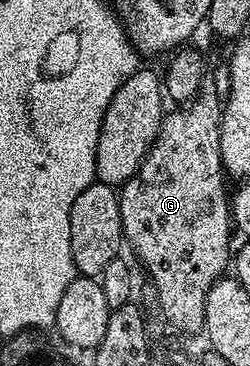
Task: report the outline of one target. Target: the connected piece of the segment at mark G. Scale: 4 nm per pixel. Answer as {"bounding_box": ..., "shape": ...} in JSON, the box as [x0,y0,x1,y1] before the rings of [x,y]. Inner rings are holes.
{"bounding_box":[118,73,232,331],"shape":[[[207,73],[202,78],[200,89],[196,97],[192,97],[189,103],[183,103],[173,108],[174,112],[163,114],[162,124],[154,138],[154,144],[148,149],[144,161],[140,165],[137,175],[128,182],[123,183],[118,191],[118,204],[120,205],[120,221],[122,222],[122,234],[128,247],[138,254],[140,262],[146,266],[150,279],[154,282],[154,291],[158,294],[157,306],[171,328],[182,331],[194,331],[203,326],[206,321],[206,302],[212,285],[216,285],[218,279],[227,274],[232,263],[232,246],[230,247],[230,231],[232,235],[232,220],[230,218],[230,195],[228,187],[226,191],[226,179],[222,165],[222,150],[220,149],[220,133],[222,132],[222,109],[224,106],[223,96],[218,96],[218,83],[213,79],[213,74]]]}

